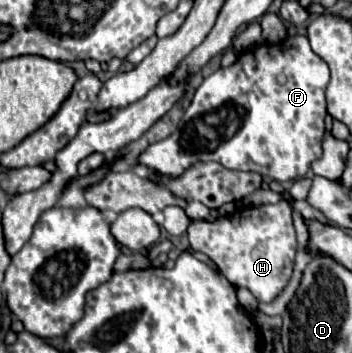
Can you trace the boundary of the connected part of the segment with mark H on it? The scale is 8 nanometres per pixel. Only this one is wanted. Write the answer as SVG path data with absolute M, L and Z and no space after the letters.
M281 200L279 204L249 206L233 212L231 216L219 218L213 224L195 220L187 234L193 250L207 254L231 284L251 290L259 302L273 302L293 274L297 238L287 200Z

